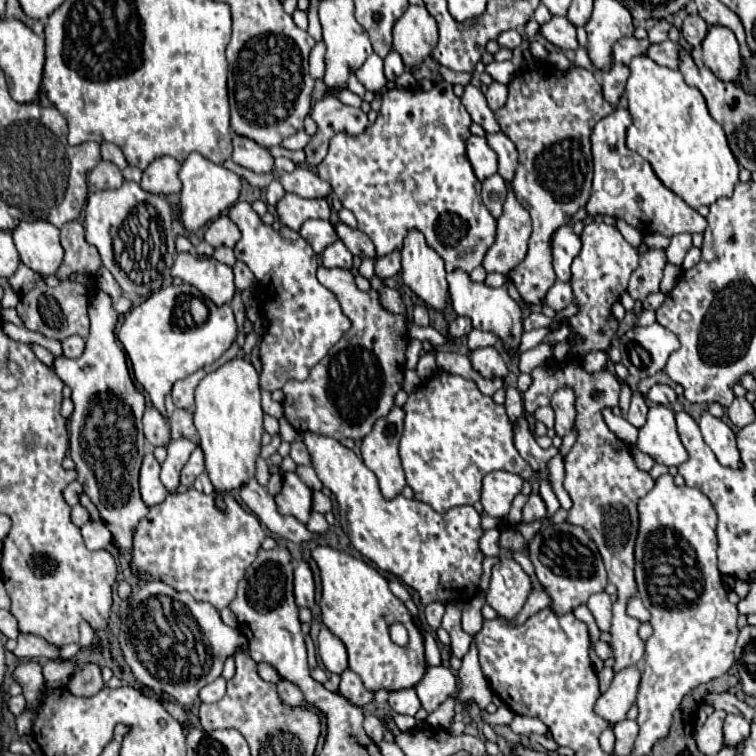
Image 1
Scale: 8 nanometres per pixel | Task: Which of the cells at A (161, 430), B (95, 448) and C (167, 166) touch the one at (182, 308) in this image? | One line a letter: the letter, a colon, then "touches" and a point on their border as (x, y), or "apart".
A: touches (158, 410)
B: touches (119, 341)
C: apart

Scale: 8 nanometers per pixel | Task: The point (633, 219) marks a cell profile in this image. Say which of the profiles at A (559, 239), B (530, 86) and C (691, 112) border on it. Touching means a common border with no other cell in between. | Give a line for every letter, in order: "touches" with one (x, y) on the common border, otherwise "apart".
A: apart
B: touches (592, 154)
C: touches (651, 165)

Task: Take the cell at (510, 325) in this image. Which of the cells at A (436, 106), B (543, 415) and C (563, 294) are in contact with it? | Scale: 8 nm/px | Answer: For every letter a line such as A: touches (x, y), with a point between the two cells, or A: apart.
A: touches (458, 269)
B: apart
C: apart

